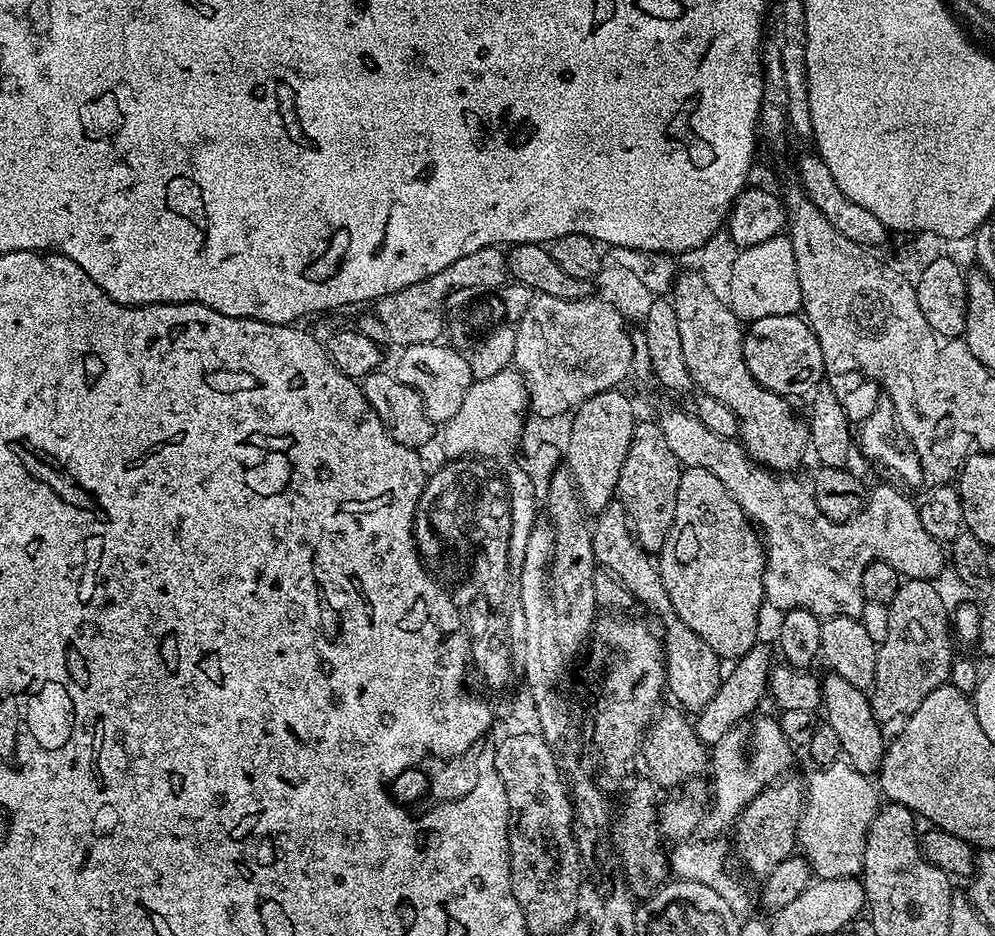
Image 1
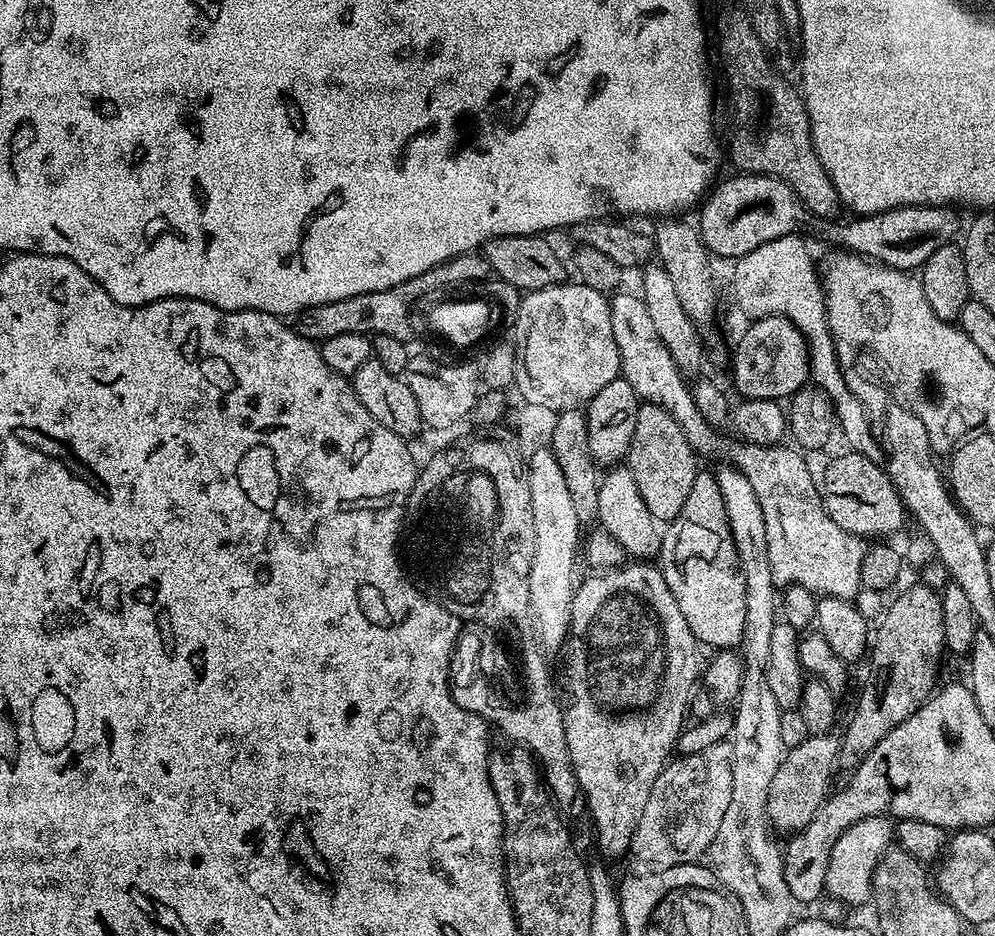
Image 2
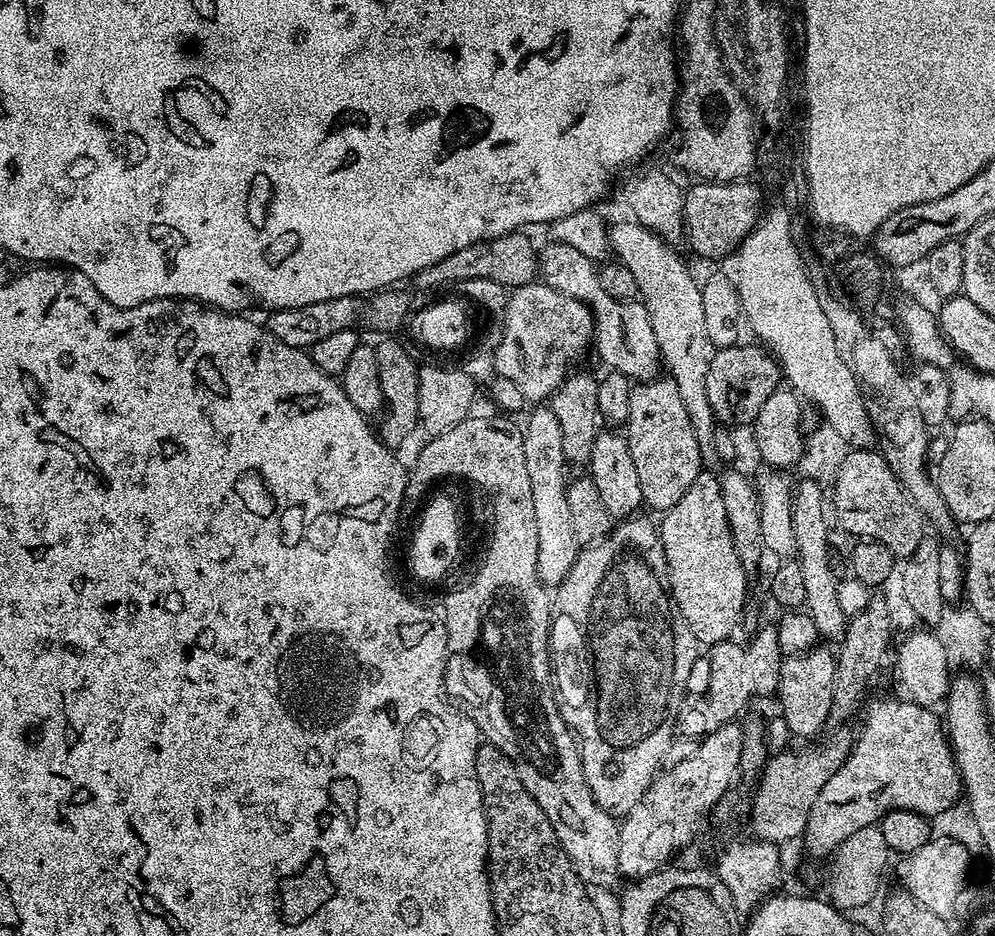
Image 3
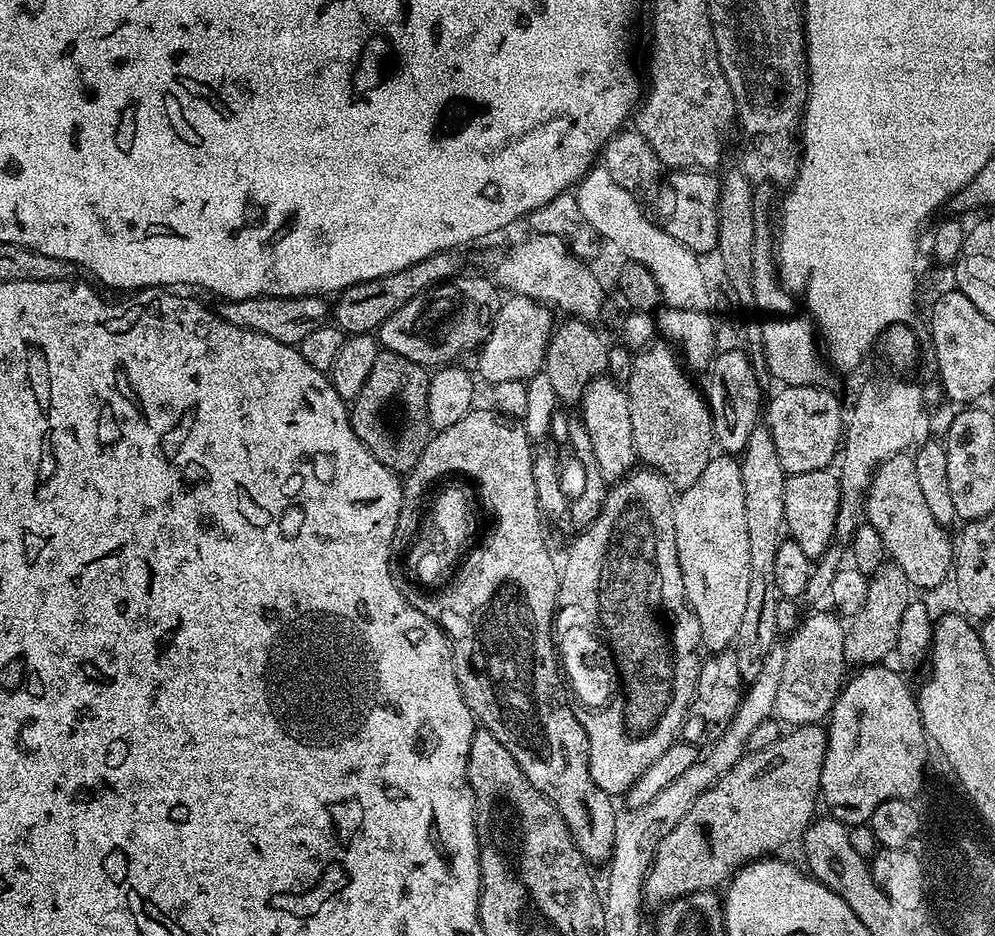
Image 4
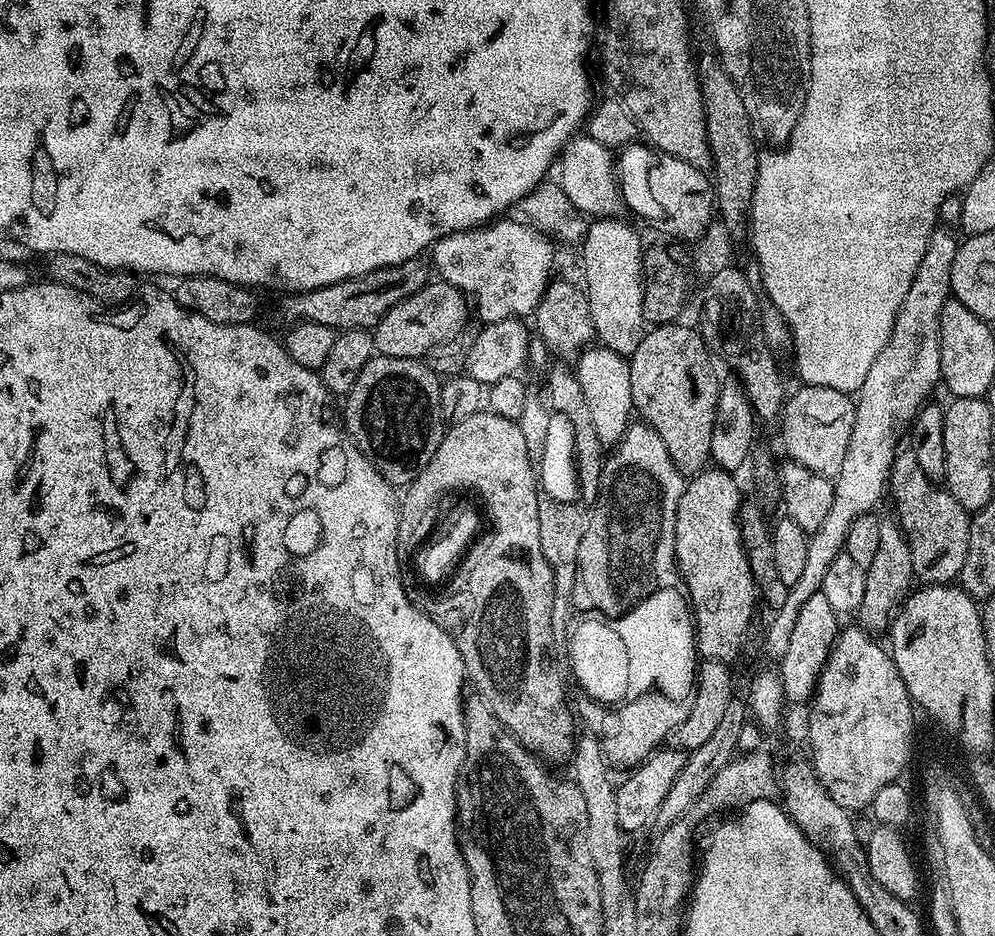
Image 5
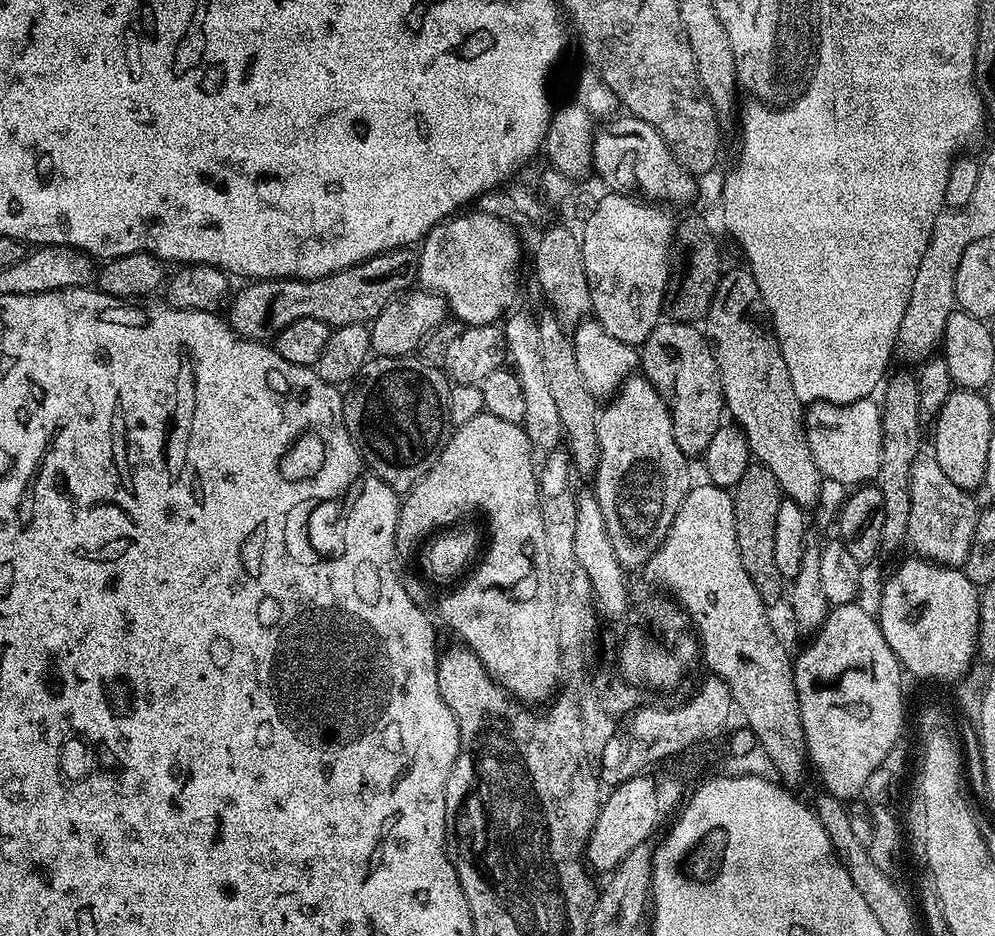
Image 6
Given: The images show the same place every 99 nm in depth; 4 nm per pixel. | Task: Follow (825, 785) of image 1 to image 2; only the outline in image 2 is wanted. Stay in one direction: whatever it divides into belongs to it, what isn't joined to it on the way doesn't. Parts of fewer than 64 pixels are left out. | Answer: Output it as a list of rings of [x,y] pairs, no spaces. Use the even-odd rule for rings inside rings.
[[[867,816],[855,820],[847,832],[842,832],[831,848],[831,858],[824,870],[827,895],[841,905],[865,904],[872,899],[874,869],[884,853],[893,845],[894,824],[888,816]]]

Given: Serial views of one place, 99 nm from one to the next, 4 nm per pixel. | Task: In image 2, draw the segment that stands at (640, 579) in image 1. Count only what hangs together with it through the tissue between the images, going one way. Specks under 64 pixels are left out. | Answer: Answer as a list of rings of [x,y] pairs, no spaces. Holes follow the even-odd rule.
[[[612,466],[605,472],[608,473],[600,476],[598,506],[594,513],[595,519],[600,519],[599,527],[619,551],[621,548],[628,555],[625,557],[655,557],[660,550],[662,532],[658,527],[658,521],[652,517],[650,510],[646,510],[646,504],[642,502],[638,484],[634,482],[634,474],[626,466]]]

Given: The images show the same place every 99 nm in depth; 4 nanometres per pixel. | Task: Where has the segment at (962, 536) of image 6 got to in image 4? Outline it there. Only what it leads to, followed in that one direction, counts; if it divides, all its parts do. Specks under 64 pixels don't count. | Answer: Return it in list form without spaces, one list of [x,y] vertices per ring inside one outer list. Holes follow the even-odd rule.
[[[908,452],[880,461],[864,494],[862,516],[878,530],[887,559],[903,570],[913,589],[929,590],[949,579],[954,568],[954,540],[951,535],[948,537],[949,529],[930,514],[917,481],[915,462]]]

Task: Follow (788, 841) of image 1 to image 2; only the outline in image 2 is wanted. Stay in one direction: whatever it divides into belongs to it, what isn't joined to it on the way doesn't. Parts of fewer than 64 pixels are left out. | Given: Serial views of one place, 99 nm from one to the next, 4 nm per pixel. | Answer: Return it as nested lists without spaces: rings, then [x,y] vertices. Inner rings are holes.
[[[832,732],[808,735],[801,744],[785,751],[774,778],[770,778],[768,796],[765,798],[764,814],[773,829],[792,828],[793,833],[802,832],[812,821],[814,814],[829,795],[832,763],[837,763],[840,742],[841,737]]]

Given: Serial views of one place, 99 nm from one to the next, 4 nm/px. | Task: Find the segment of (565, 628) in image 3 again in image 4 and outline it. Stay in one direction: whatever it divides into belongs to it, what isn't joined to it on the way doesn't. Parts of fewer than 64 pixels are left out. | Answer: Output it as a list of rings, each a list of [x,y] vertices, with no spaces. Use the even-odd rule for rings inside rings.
[[[647,466],[637,467],[621,480],[615,481],[607,489],[604,505],[596,521],[579,533],[580,536],[568,548],[568,557],[559,569],[560,592],[556,595],[556,614],[554,617],[554,643],[558,649],[558,659],[562,665],[563,675],[566,677],[567,687],[574,697],[575,703],[588,712],[579,713],[580,723],[584,726],[584,733],[588,735],[588,773],[594,783],[602,792],[608,793],[613,798],[623,797],[630,790],[632,784],[646,774],[655,760],[666,754],[672,744],[677,743],[684,726],[684,716],[692,697],[696,694],[696,680],[700,676],[702,656],[696,651],[701,651],[700,623],[692,615],[687,599],[683,593],[684,579],[682,570],[678,566],[676,553],[676,535],[672,521],[673,493],[667,480],[658,472],[652,471]]]

